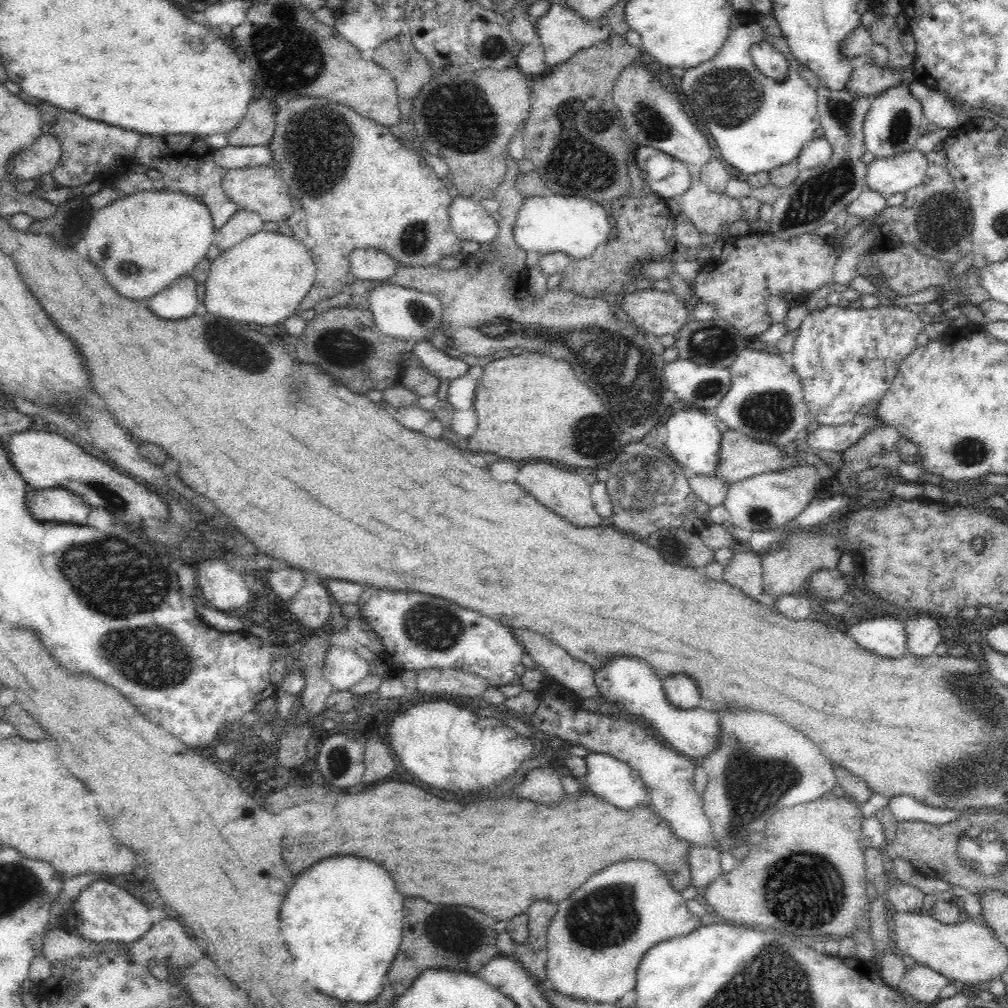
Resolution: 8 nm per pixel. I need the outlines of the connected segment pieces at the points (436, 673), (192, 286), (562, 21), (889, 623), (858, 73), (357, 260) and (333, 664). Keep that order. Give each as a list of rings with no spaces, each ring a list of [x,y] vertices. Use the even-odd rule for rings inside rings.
[[[420,669],[416,674],[417,692],[427,691],[452,700],[468,698],[482,703],[484,693],[492,687],[482,676],[458,669]]]
[[[189,274],[181,276],[160,294],[148,299],[150,310],[160,318],[168,318],[168,320],[178,320],[178,318],[194,315],[196,306],[199,304],[196,300],[196,284],[197,280]]]
[[[551,4],[548,12],[540,16],[535,22],[537,41],[546,53],[546,65],[553,68],[555,65],[568,62],[576,53],[582,49],[588,49],[600,40],[607,40],[611,35],[609,27],[602,28],[602,20],[586,21],[576,15],[572,9],[560,5]]]
[[[876,616],[860,620],[858,624],[848,626],[848,634],[864,650],[870,650],[878,656],[895,659],[906,653],[906,633],[900,620],[892,616]]]
[[[869,62],[853,70],[850,80],[844,84],[844,90],[854,95],[875,97],[887,88],[912,82],[914,78],[913,68],[908,68],[904,72],[893,72],[888,67],[877,68]]]
[[[359,248],[349,253],[349,272],[363,281],[385,282],[400,264],[388,253],[374,248]]]
[[[331,644],[328,647],[323,673],[332,692],[349,691],[357,683],[363,681],[368,675],[373,672],[370,669],[370,663],[364,658],[361,658],[355,649],[344,648]]]

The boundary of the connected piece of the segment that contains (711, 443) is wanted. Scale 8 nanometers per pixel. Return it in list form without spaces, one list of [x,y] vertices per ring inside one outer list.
[[[676,410],[671,412],[663,422],[662,440],[660,446],[669,452],[671,458],[680,466],[688,466],[696,475],[710,476],[715,472],[719,462],[721,433],[718,431],[715,419],[700,410]]]

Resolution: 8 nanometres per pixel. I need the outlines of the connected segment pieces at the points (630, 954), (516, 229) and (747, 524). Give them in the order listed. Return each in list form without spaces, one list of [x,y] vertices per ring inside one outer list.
[[[628,860],[628,862],[622,862],[622,864],[612,864],[600,872],[596,872],[588,882],[584,882],[578,890],[572,892],[570,898],[562,900],[558,904],[558,914],[554,916],[554,920],[550,923],[547,930],[547,947],[543,954],[546,967],[546,978],[552,982],[554,991],[572,999],[580,1000],[592,1000],[599,1002],[600,1004],[618,1004],[618,1001],[626,992],[634,991],[636,986],[636,970],[640,960],[644,957],[644,954],[650,950],[650,948],[656,947],[656,944],[675,938],[675,936],[682,936],[692,932],[695,928],[700,926],[700,919],[696,916],[692,916],[686,908],[686,900],[680,895],[680,891],[676,891],[669,884],[669,876],[664,871],[660,871],[658,866],[650,861],[644,860]]]
[[[551,194],[524,199],[513,224],[513,237],[526,253],[535,252],[540,256],[562,252],[570,260],[584,260],[595,254],[599,244],[607,242],[610,228],[607,212],[600,204],[576,196]]]
[[[810,466],[791,467],[786,472],[766,472],[730,484],[723,505],[730,513],[730,526],[754,531],[770,530],[794,520],[817,492],[817,473]]]

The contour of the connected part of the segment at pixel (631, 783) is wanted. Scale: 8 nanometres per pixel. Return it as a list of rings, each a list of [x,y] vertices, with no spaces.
[[[591,751],[585,756],[587,773],[582,779],[586,791],[592,792],[604,801],[614,804],[620,810],[632,810],[638,807],[648,807],[649,794],[646,784],[641,779],[639,772],[632,770],[630,765],[623,760],[618,760],[614,756],[603,752]]]

